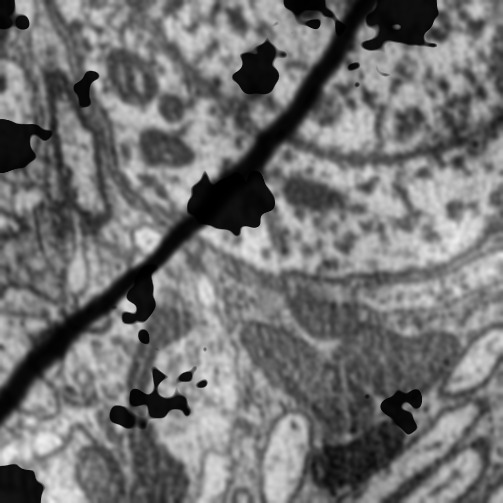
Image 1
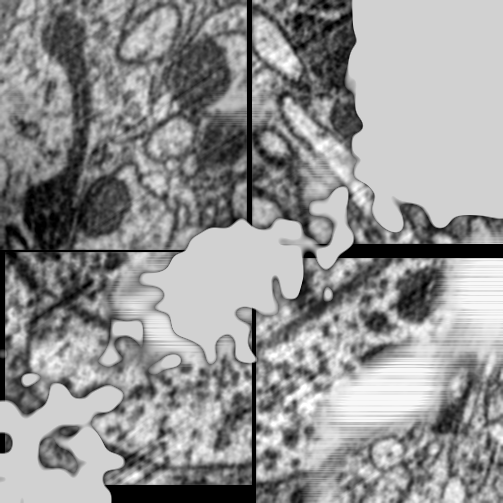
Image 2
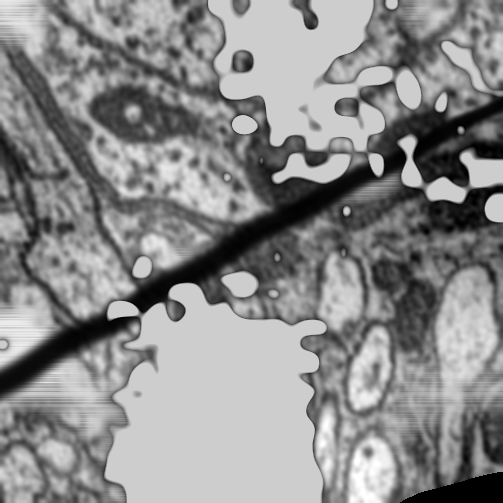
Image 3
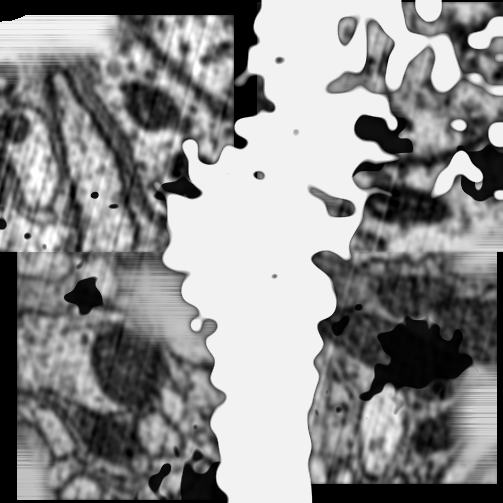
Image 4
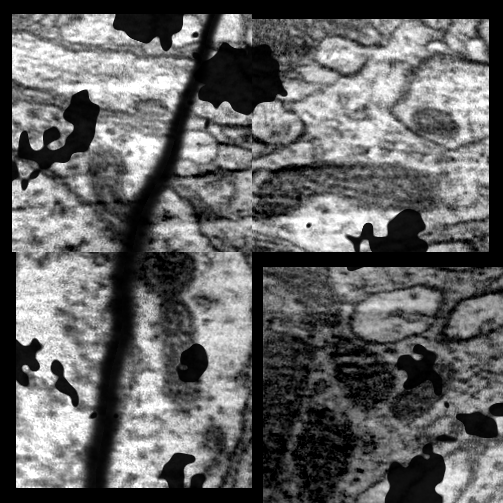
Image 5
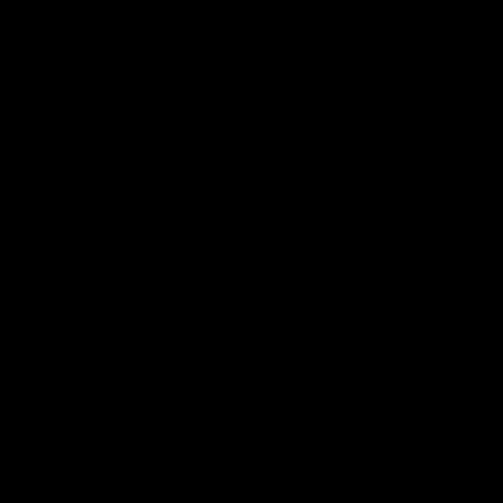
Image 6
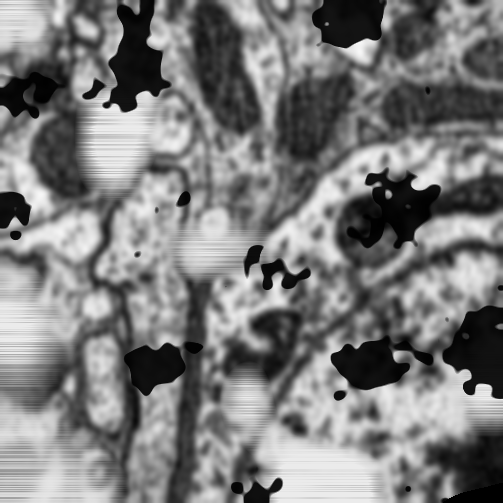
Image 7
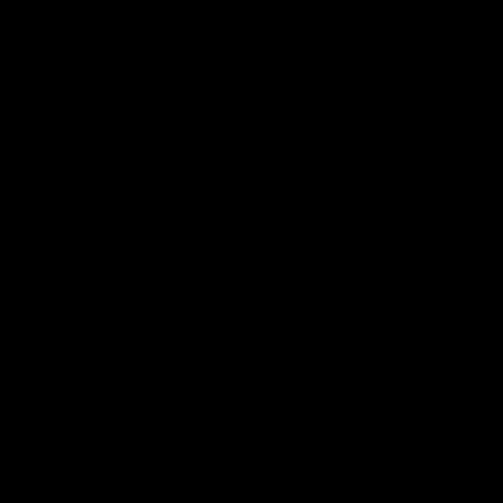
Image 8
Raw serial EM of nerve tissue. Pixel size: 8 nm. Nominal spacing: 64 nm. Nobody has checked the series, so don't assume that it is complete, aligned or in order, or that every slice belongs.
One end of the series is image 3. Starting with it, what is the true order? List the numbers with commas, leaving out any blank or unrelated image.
3, 7, 5, 4, 1, 2

